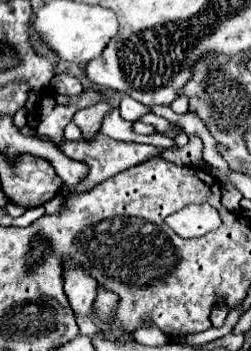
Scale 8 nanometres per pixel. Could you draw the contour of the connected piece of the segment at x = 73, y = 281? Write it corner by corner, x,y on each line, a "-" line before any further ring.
69,268
65,270
65,294
69,298
69,304
77,316
89,316
95,318
95,298
97,298
97,282
91,276
85,276
81,268

